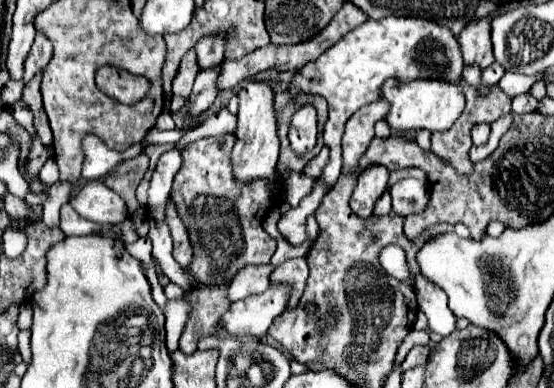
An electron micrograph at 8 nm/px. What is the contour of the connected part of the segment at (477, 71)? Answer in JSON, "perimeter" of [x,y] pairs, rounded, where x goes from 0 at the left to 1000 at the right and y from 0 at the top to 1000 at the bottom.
{"perimeter":[[[839,168],[834,186],[834,204],[854,222],[870,247],[877,247],[888,229],[888,219],[875,222],[868,214],[868,178],[857,168]]]}

